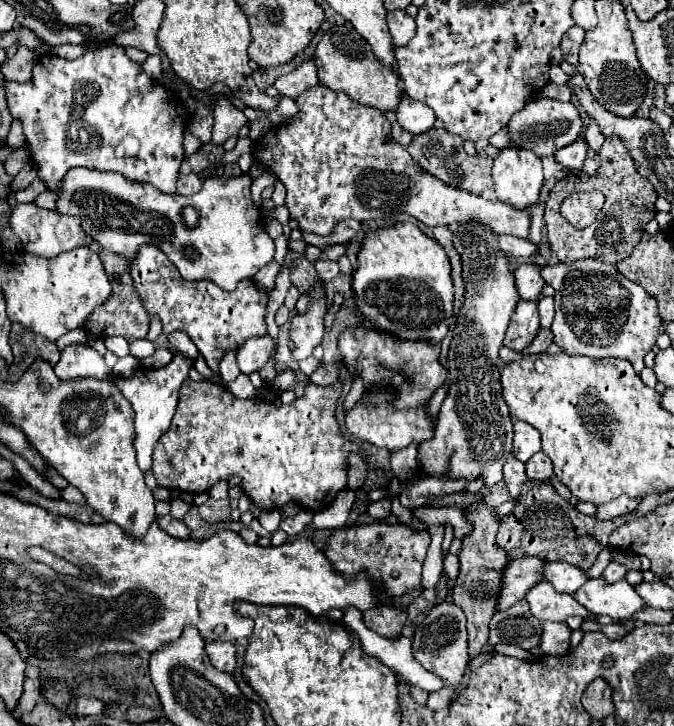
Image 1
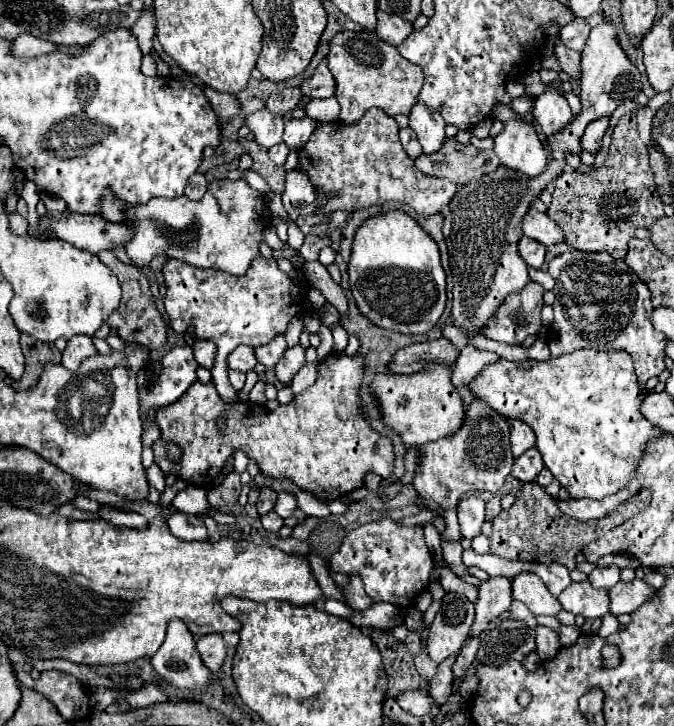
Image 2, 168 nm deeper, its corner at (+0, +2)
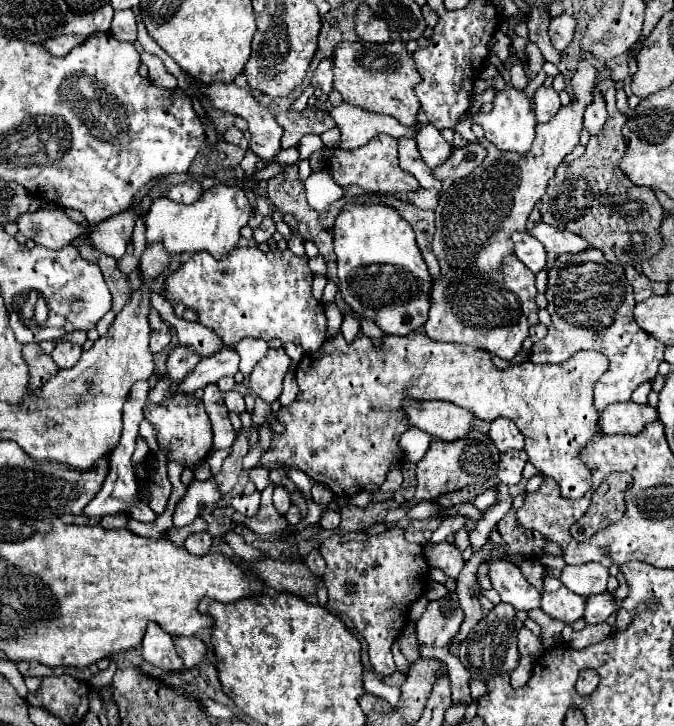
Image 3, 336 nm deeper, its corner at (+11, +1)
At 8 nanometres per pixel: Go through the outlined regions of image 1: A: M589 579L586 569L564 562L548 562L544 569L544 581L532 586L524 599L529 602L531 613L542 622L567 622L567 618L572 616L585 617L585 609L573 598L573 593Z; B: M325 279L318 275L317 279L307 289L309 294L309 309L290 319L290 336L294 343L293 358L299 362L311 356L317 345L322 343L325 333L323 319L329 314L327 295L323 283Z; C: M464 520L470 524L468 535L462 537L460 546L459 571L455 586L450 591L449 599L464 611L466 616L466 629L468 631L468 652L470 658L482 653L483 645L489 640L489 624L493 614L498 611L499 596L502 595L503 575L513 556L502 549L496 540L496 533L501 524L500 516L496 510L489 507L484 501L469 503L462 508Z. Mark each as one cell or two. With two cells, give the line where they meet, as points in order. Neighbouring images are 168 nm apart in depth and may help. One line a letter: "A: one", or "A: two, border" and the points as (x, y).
A: two, border (544, 581), (546, 580), (558, 592), (562, 591), (572, 594)
B: one
C: one

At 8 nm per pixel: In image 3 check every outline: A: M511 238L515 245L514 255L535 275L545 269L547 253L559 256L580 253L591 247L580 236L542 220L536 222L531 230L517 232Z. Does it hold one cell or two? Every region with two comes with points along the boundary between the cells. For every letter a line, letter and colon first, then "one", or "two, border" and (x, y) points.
A: two, border (527, 233), (543, 246), (546, 253)

